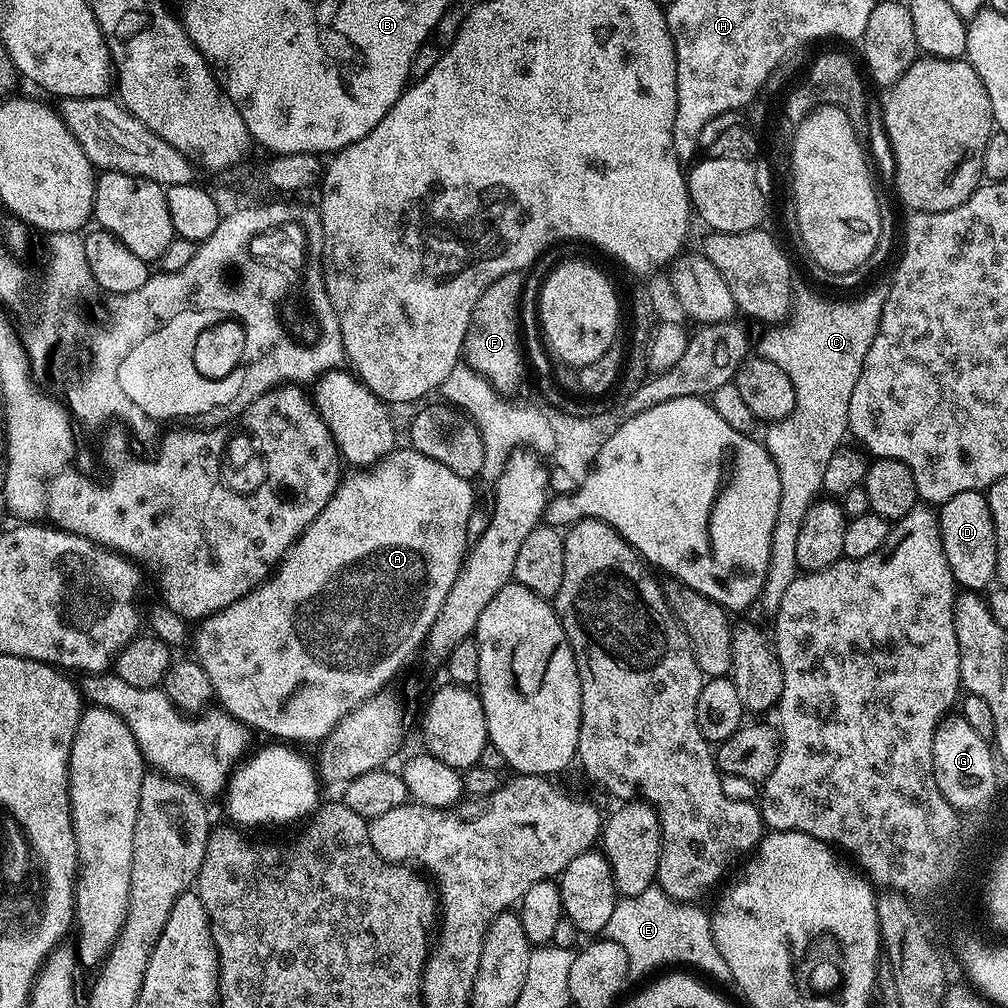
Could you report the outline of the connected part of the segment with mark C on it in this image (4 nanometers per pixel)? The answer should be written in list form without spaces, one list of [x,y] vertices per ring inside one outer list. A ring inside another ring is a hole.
[[[884,286],[852,301],[827,300],[808,288],[797,287],[792,297],[790,319],[769,327],[760,340],[759,355],[786,370],[790,382],[794,382],[796,395],[793,412],[785,420],[767,425],[766,452],[776,463],[774,471],[778,487],[778,515],[771,534],[766,582],[759,599],[768,618],[775,617],[783,594],[799,575],[795,553],[799,531],[823,487],[826,466],[830,458],[837,455],[840,439],[848,432],[850,394],[854,394],[854,382],[858,382],[858,374],[862,374],[870,342],[874,342],[874,334],[878,334],[887,297],[888,288]]]

